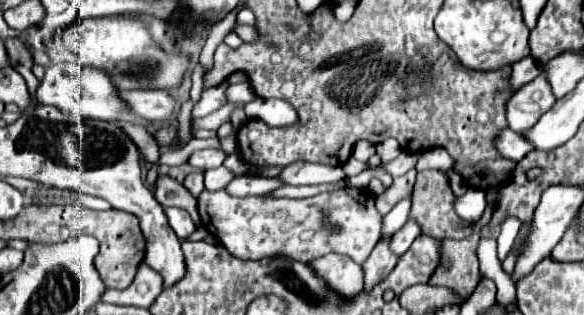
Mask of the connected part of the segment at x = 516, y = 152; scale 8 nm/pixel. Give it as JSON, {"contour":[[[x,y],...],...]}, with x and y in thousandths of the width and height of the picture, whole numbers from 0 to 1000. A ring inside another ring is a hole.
{"contour":[[[870,403],[851,432],[848,460],[851,460],[851,473],[861,486],[861,498],[868,498],[868,505],[875,505],[875,511],[896,505],[906,479],[914,473],[909,454],[902,454],[902,448],[896,441],[894,425],[880,419]]]}

